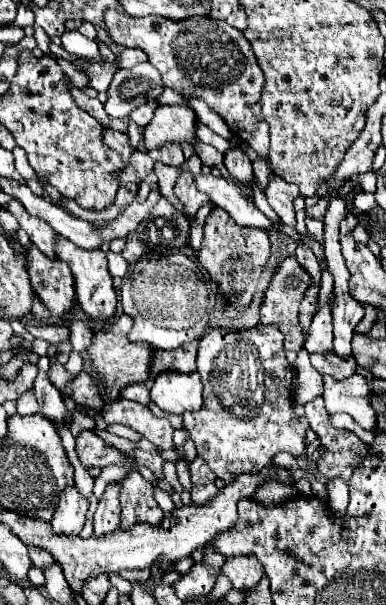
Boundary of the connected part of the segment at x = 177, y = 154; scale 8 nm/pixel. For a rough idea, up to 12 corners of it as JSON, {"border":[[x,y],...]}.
{"border":[[166,143],[150,151],[150,157],[164,165],[180,167],[184,163],[182,149]]}

